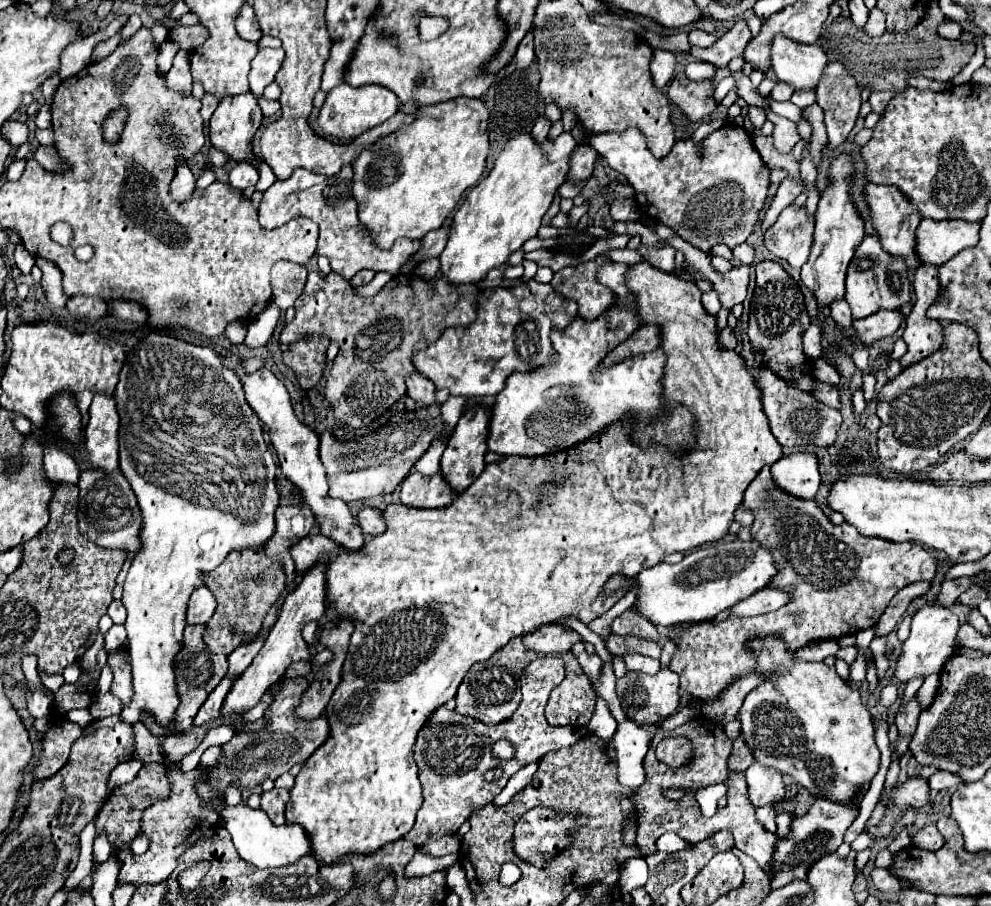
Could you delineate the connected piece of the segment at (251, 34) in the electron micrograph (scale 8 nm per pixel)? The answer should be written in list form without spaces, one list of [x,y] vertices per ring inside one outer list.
[[[243,4],[243,8],[239,10],[237,14],[237,22],[235,22],[235,28],[239,32],[239,36],[243,40],[249,40],[249,42],[259,42],[259,38],[263,36],[257,20],[255,20],[255,12],[253,12],[253,6],[251,4]]]

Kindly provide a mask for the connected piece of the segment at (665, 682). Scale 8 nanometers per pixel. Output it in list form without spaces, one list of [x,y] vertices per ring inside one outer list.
[[[669,668],[659,670],[655,676],[643,672],[627,672],[617,680],[617,696],[625,714],[637,724],[659,724],[679,706],[679,678]]]

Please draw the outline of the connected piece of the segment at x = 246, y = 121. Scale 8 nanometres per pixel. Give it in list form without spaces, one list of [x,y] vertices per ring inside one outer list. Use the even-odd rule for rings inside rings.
[[[245,92],[241,96],[225,96],[225,98],[221,98],[217,110],[213,112],[213,116],[209,120],[209,138],[211,138],[211,144],[217,150],[229,154],[233,160],[237,160],[237,162],[245,160],[245,162],[253,164],[259,170],[260,175],[255,188],[260,192],[264,192],[270,186],[273,186],[275,174],[269,174],[271,172],[269,166],[264,161],[257,160],[253,156],[253,152],[251,152],[251,142],[253,142],[253,136],[255,136],[257,128],[261,126],[261,120],[263,120],[263,116],[261,116],[261,108],[259,108],[257,96],[253,96],[251,92]]]

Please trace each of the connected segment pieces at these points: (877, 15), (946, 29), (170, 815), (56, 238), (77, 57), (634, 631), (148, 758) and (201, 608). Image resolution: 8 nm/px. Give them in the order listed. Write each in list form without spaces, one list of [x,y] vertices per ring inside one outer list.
[[[873,8],[873,16],[869,20],[869,24],[865,26],[865,30],[871,34],[871,36],[881,36],[885,32],[885,12],[883,10],[877,10]]]
[[[947,20],[947,22],[941,22],[939,26],[937,26],[937,32],[941,34],[941,36],[945,36],[945,38],[959,38],[961,36],[961,32],[963,32],[963,28],[957,24],[957,22],[951,22],[951,20]]]
[[[171,768],[167,774],[171,780],[171,796],[149,806],[141,822],[141,834],[149,834],[151,838],[149,850],[141,856],[133,856],[131,850],[127,848],[117,852],[117,856],[123,860],[123,866],[119,872],[119,884],[135,882],[137,886],[141,886],[141,884],[165,882],[175,870],[179,856],[187,850],[185,840],[189,838],[189,846],[193,846],[193,842],[197,842],[197,838],[201,838],[201,834],[209,830],[209,826],[217,824],[217,814],[209,814],[209,810],[201,810],[201,804],[197,802],[197,792],[193,790],[197,772],[191,770],[183,774],[179,768]]]
[[[57,222],[52,226],[50,236],[54,242],[66,246],[72,240],[72,230],[66,222]]]
[[[128,16],[116,17],[104,29],[95,33],[90,31],[89,35],[85,36],[83,40],[69,44],[67,50],[61,54],[59,78],[67,80],[67,78],[75,76],[79,70],[83,70],[85,66],[89,66],[91,64],[91,52],[93,52],[95,45],[112,37],[127,21]]]
[[[627,610],[619,618],[611,622],[611,634],[621,634],[621,636],[641,636],[645,640],[657,640],[659,632],[653,622],[649,622],[645,616],[639,616],[635,610]]]
[[[133,724],[133,730],[135,730],[135,756],[133,758],[139,758],[141,762],[157,762],[164,763],[163,750],[161,750],[161,744],[163,744],[163,738],[157,738],[153,736],[149,730],[145,730],[145,726],[141,724]]]
[[[197,588],[187,606],[187,624],[205,624],[215,612],[215,598],[207,588]]]

